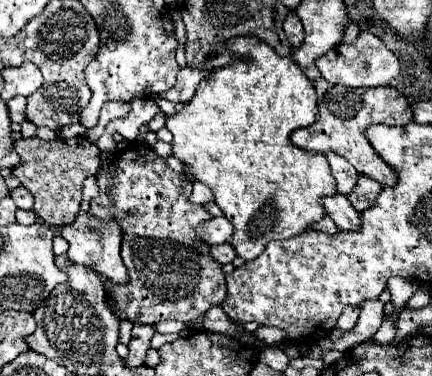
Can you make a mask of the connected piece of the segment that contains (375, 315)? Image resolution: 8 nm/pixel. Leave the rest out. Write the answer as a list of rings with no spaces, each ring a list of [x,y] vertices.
[[[376,299],[376,301],[368,301],[364,305],[358,305],[358,307],[360,307],[360,321],[350,333],[346,333],[346,339],[334,339],[334,341],[332,339],[318,339],[318,345],[324,353],[326,351],[350,351],[356,343],[370,339],[374,335],[374,329],[382,325],[384,303],[380,303]]]

